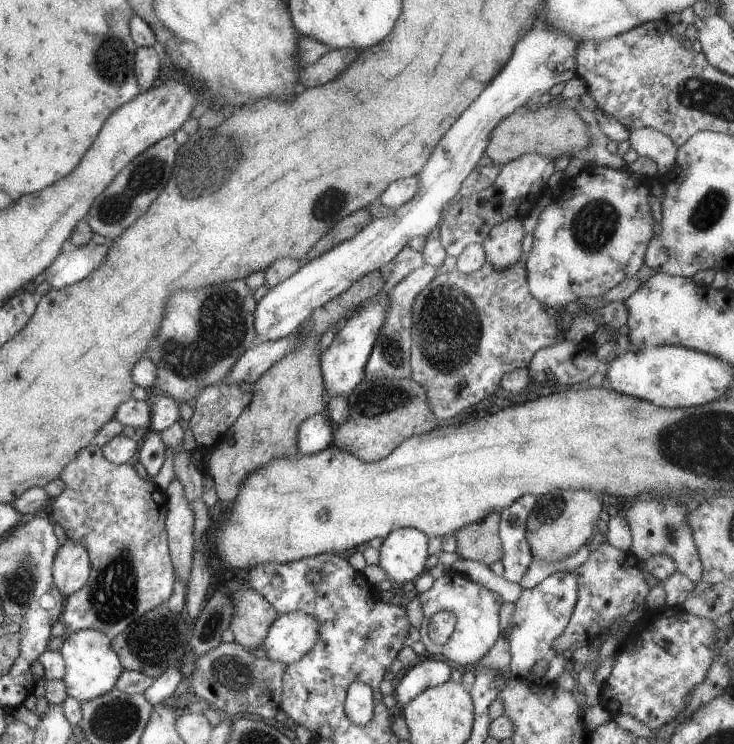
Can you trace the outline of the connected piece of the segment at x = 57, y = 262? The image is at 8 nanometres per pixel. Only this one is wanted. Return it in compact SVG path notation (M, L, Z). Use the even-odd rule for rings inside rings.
M89 242L79 248L65 246L44 270L45 282L55 290L69 286L99 268L105 262L105 256L107 247L104 244Z

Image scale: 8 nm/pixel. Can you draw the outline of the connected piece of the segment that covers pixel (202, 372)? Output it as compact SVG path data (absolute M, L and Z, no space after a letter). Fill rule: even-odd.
M227 280L225 284L215 282L211 286L201 286L195 290L185 290L185 288L173 290L163 304L163 316L157 326L157 334L145 348L145 356L153 362L157 370L155 384L152 387L153 393L169 395L178 403L187 402L197 396L207 385L219 382L228 370L231 370L237 358L251 347L251 342L257 336L253 328L255 305L253 293L243 280ZM199 320L209 320L209 322L207 326L199 328Z

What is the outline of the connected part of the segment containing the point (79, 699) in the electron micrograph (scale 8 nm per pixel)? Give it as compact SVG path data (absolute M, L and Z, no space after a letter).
M76 630L68 634L63 640L59 652L61 652L63 664L65 664L62 681L65 684L67 694L62 704L63 716L67 718L69 724L76 725L81 720L81 703L97 698L113 689L115 681L123 668L119 658L111 648L107 635L97 632L97 630Z

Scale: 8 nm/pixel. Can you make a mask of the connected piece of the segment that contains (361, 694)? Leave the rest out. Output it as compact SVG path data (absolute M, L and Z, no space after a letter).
M351 682L347 687L344 700L345 716L357 724L363 726L371 720L373 710L372 690L366 684Z

